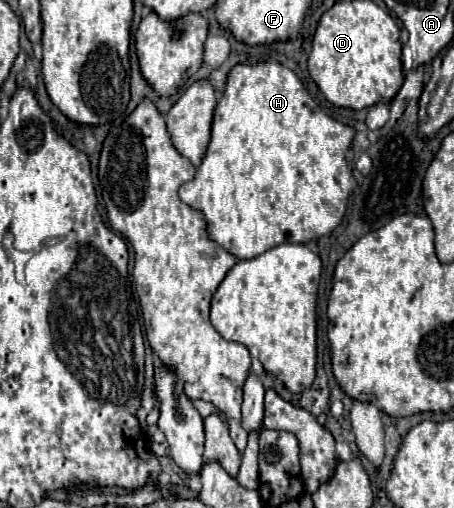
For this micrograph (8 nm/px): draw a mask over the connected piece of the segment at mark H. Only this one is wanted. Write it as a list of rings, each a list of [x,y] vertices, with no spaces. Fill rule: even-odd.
[[[278,62],[234,66],[220,104],[214,110],[208,152],[196,168],[194,180],[180,188],[180,200],[202,212],[208,238],[238,260],[256,258],[284,242],[308,244],[320,236],[328,236],[344,218],[348,196],[356,186],[344,156],[352,138],[352,127],[324,114],[292,70]]]

